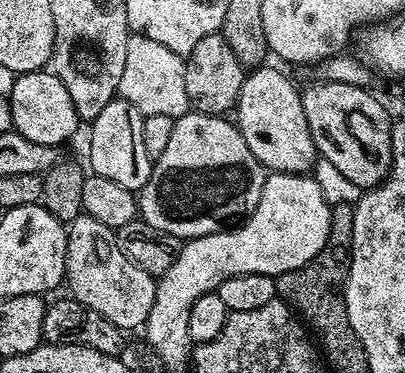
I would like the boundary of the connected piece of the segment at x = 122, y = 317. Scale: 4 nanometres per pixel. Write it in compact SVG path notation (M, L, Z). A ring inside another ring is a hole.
M80 214L67 224L67 262L64 283L69 284L72 299L91 306L103 314L107 322L115 322L122 330L140 329L155 302L157 280L147 270L135 266L117 241L116 231L96 218Z

